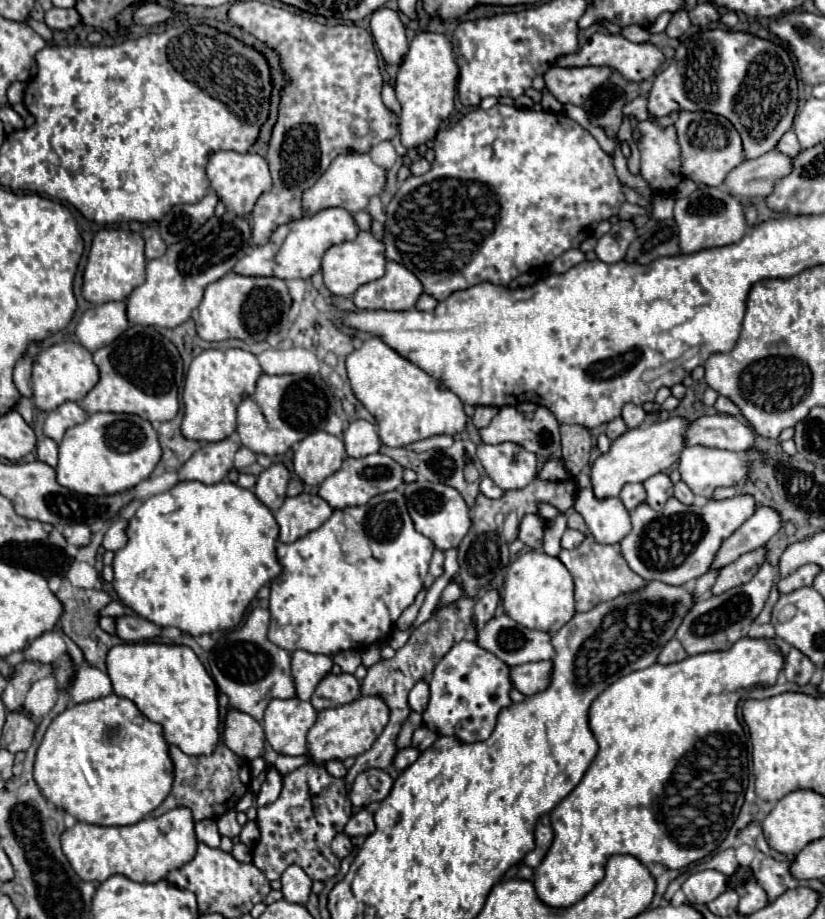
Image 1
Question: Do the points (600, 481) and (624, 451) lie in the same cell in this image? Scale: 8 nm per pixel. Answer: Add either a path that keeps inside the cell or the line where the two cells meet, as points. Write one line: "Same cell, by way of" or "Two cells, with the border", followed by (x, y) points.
Same cell, by way of (620, 472)

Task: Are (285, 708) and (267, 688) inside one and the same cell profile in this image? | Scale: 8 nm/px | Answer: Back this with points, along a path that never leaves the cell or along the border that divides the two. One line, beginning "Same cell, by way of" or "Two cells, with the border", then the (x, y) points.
Two cells, with the border (262, 722), (262, 720), (264, 719), (265, 709), (267, 708), (267, 705), (271, 702), (271, 699), (292, 699), (296, 696)

